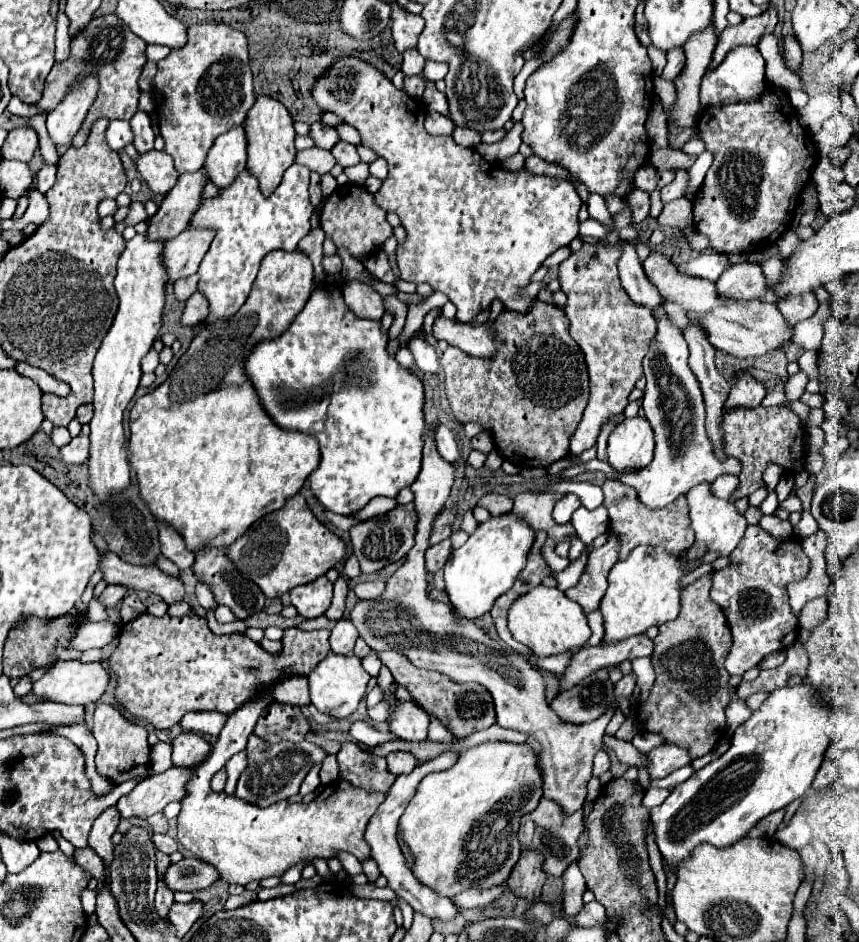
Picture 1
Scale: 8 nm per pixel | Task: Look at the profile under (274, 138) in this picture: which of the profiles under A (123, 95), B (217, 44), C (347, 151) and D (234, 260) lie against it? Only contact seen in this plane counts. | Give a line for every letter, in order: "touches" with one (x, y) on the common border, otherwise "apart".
A: apart
B: touches (248, 109)
C: apart
D: touches (259, 184)

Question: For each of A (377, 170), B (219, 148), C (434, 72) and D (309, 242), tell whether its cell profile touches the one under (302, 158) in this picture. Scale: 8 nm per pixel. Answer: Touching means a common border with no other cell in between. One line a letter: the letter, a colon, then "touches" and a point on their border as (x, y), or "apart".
A: apart
B: apart
C: apart
D: apart

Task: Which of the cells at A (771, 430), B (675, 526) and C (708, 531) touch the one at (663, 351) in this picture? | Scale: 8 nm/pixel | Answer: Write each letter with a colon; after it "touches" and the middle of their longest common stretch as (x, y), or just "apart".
A: touches (739, 461)
B: touches (639, 498)
C: touches (697, 484)

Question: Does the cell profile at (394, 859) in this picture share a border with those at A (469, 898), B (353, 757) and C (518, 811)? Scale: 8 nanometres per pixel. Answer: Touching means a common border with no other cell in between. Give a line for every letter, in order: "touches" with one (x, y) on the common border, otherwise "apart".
A: touches (455, 904)
B: touches (391, 784)
C: touches (415, 794)

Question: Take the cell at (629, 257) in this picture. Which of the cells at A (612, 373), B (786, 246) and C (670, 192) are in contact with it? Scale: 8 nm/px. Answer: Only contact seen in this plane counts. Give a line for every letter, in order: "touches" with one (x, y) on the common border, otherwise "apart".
A: touches (623, 286)
B: apart
C: apart

